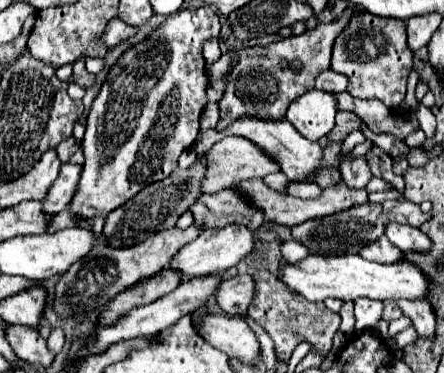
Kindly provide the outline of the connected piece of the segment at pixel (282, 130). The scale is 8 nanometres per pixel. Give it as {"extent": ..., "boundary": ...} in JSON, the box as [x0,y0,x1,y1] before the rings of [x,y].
{"extent":[195,117,323,183],"boundary":[[[239,117],[225,131],[201,131],[199,139],[195,141],[197,155],[203,155],[209,147],[213,147],[217,141],[221,141],[227,135],[239,135],[239,137],[245,137],[251,143],[255,143],[267,157],[271,157],[279,165],[279,171],[289,181],[297,181],[297,183],[305,181],[307,177],[315,175],[321,169],[321,157],[323,157],[321,145],[307,143],[307,139],[303,139],[303,135],[299,135],[299,131],[295,131],[295,127],[291,127],[291,123],[287,123],[287,119],[271,121],[271,119],[259,119],[259,117]]]}

